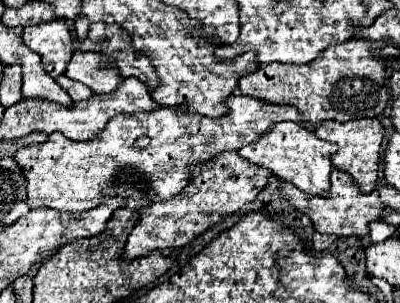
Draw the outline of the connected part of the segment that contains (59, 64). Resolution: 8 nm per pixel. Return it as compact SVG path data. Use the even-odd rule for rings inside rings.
M54 18L50 22L42 22L36 26L26 26L22 38L30 50L38 52L44 58L48 74L56 78L66 70L74 54L74 48L72 48L72 36L62 18Z

